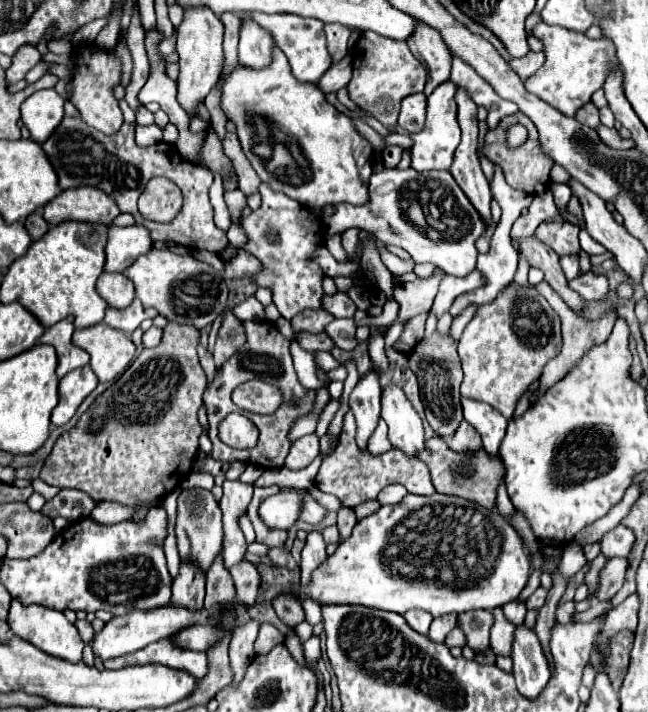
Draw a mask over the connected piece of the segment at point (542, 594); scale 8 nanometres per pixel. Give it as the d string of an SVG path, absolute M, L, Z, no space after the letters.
M538 588L528 600L526 600L526 608L528 610L538 610L538 608L542 608L542 604L544 604L544 600L546 600L546 590L544 588Z

